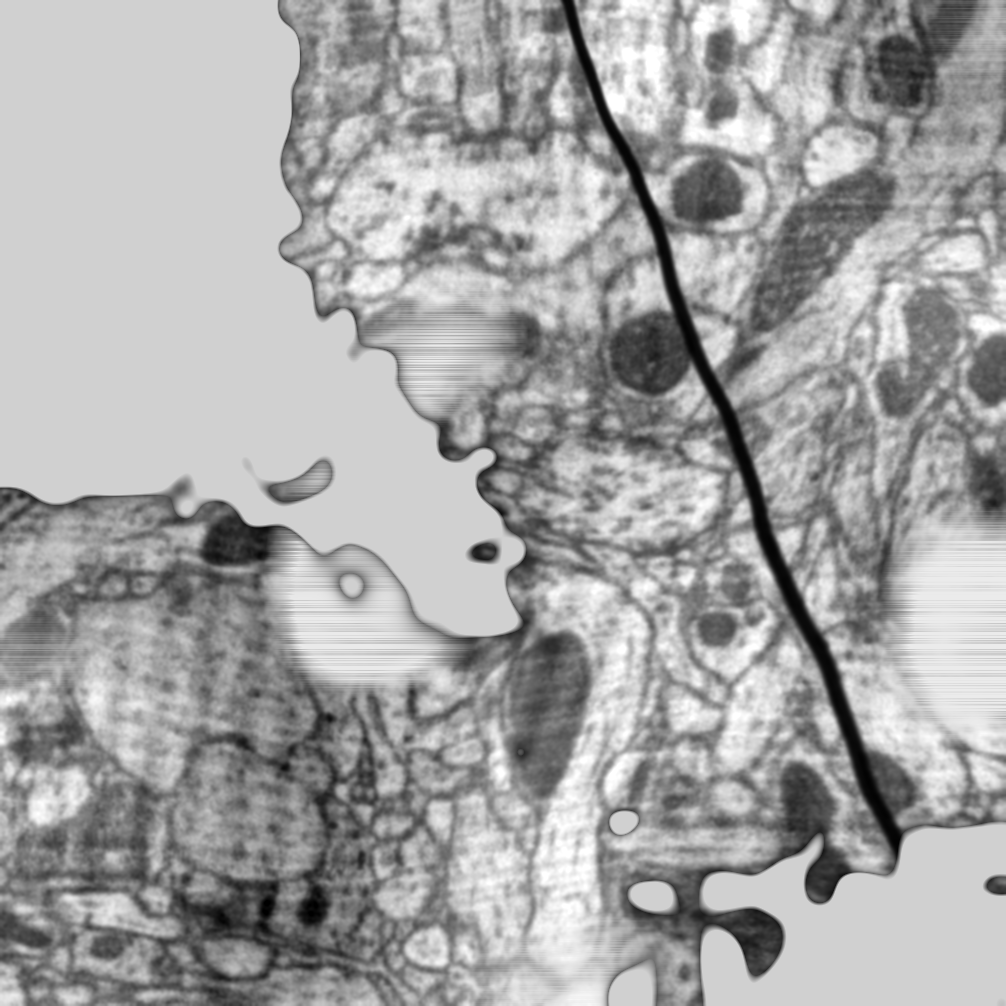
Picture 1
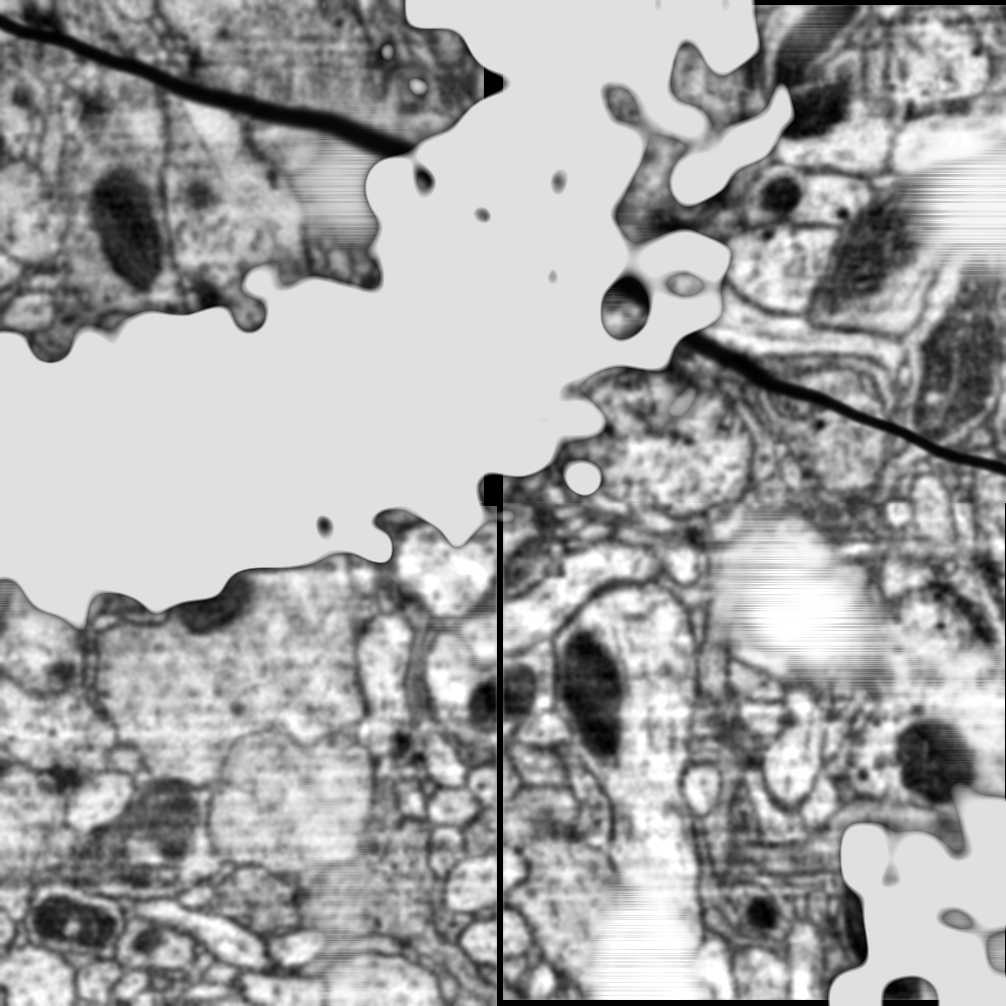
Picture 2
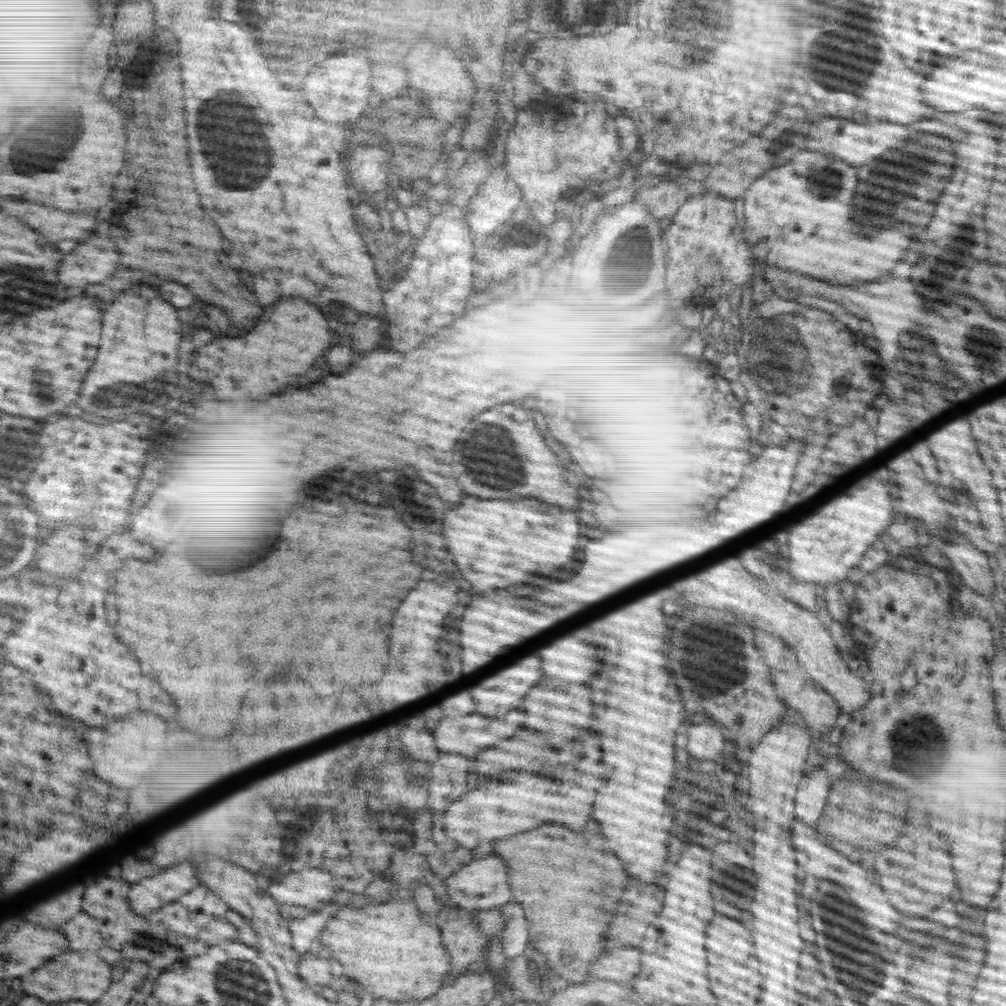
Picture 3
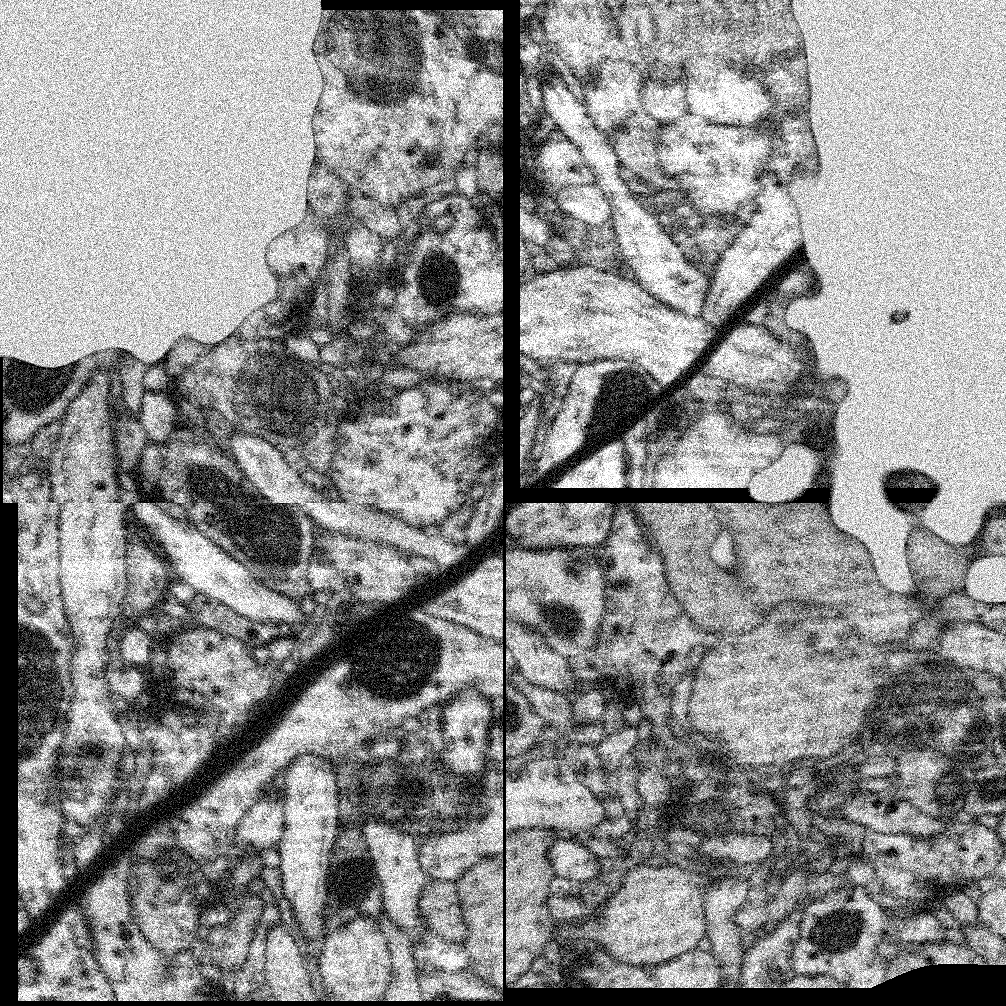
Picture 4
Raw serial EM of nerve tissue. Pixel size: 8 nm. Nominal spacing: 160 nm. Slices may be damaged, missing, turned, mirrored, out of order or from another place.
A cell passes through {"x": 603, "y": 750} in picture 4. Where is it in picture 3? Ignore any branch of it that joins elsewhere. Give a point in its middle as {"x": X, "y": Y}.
{"x": 417, "y": 739}

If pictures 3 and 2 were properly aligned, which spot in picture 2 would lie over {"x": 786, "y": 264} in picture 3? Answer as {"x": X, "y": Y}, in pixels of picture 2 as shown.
{"x": 781, "y": 316}

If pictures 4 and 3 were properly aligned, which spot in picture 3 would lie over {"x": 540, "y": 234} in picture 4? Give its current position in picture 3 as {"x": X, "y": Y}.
{"x": 552, "y": 235}

